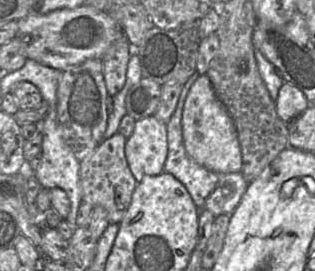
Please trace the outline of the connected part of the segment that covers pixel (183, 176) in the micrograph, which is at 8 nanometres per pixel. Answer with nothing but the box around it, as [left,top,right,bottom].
[164,71,249,217]

